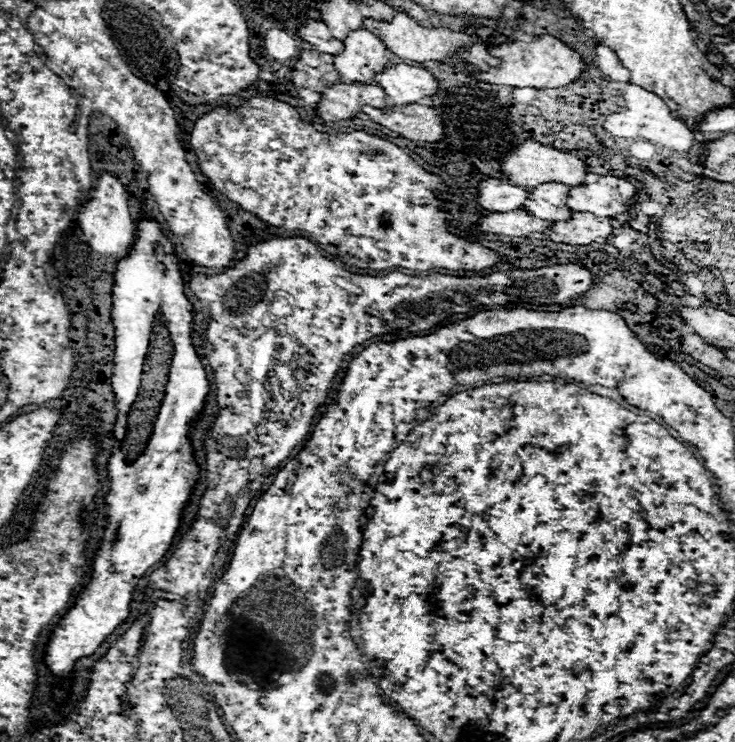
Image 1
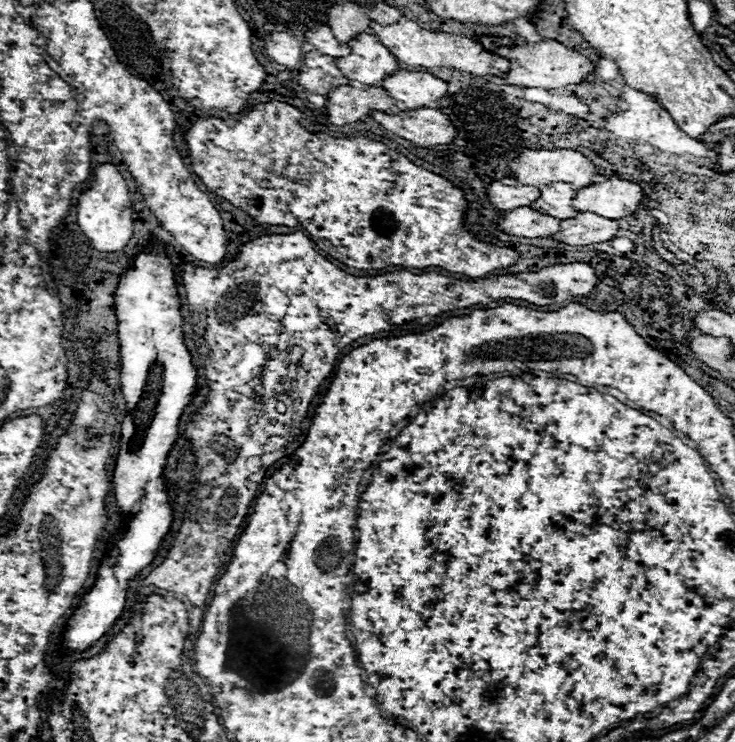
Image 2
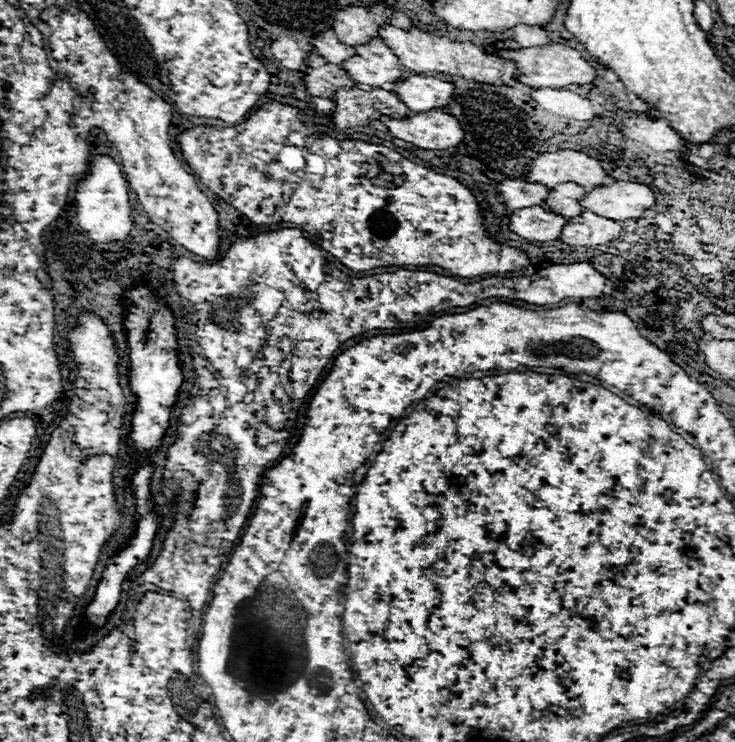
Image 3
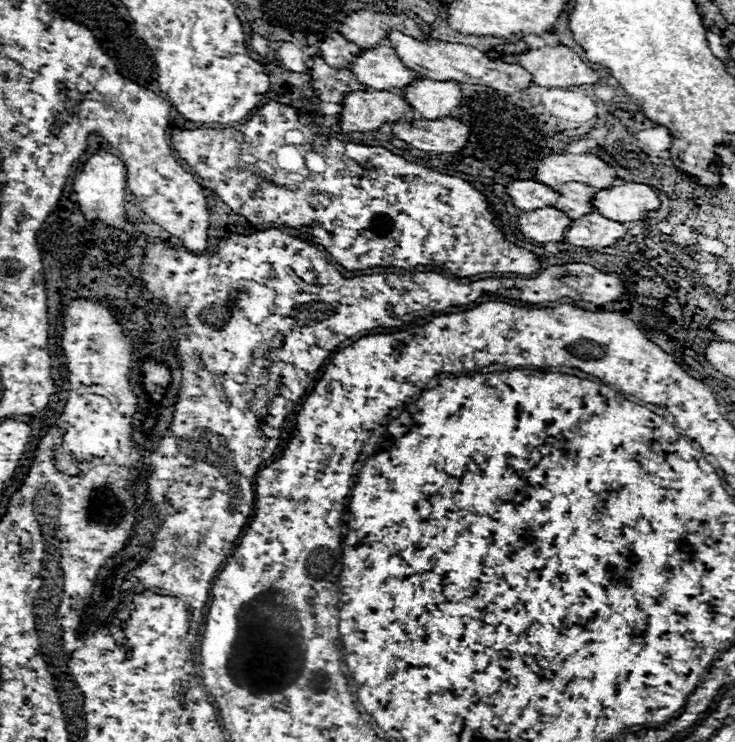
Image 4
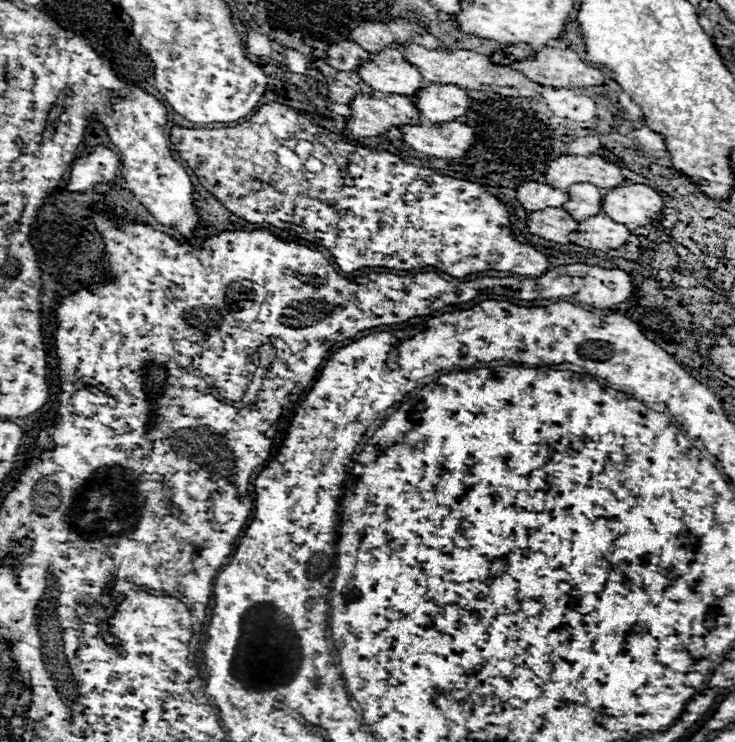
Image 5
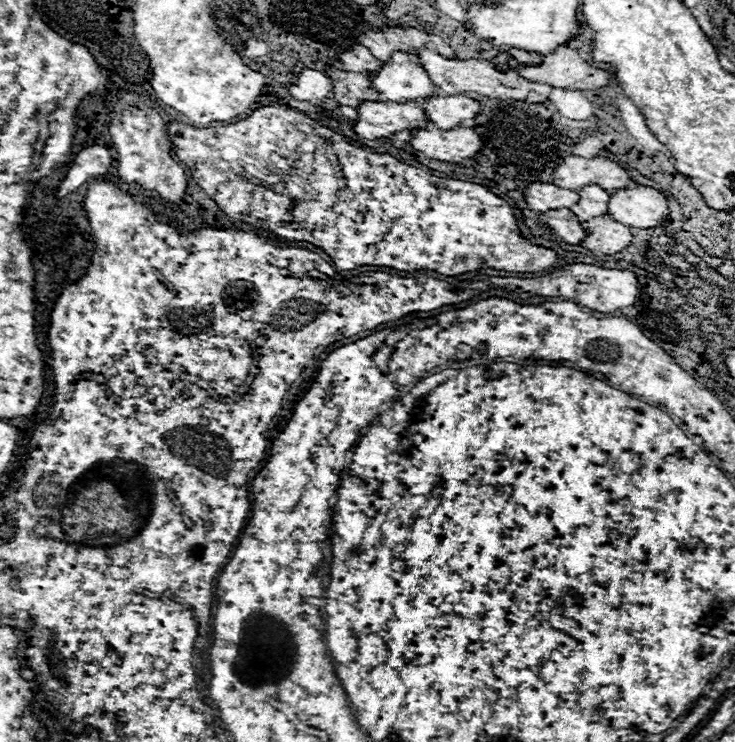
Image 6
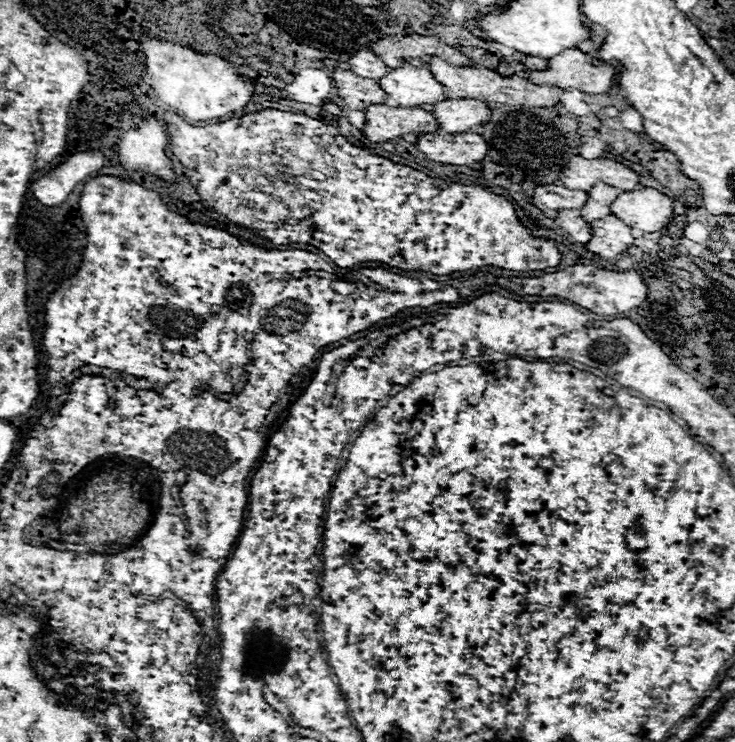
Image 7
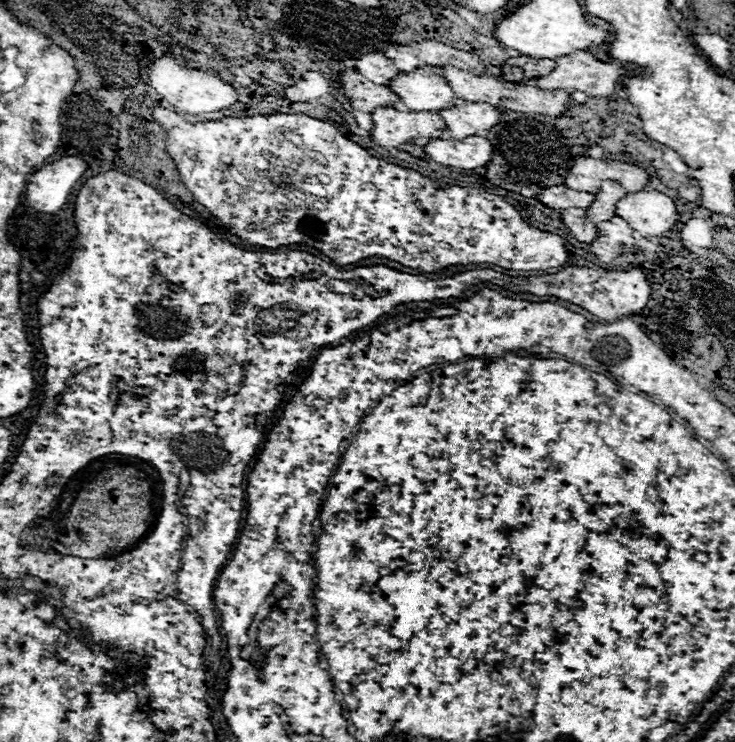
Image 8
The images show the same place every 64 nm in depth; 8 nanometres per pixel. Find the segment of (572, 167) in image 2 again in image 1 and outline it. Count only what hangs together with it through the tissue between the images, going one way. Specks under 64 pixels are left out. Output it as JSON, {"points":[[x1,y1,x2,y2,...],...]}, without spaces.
{"points":[[526,140,504,158,502,174,508,180,512,180,514,184,524,186,524,188,536,188,538,184,546,184,546,182,562,182,568,186,580,186,580,184,584,184,584,176,588,174,588,168,586,168,584,160,580,160,572,152,556,150,556,148,544,146,540,142]]}

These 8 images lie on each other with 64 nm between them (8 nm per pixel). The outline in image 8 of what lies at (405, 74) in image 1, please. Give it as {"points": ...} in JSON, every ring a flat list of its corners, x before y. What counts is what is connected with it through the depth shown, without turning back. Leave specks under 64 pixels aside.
{"points":[[462,102,448,110,440,110,438,114,444,118,454,140,478,136,480,132,494,128,502,116,494,106,486,106,484,102]]}

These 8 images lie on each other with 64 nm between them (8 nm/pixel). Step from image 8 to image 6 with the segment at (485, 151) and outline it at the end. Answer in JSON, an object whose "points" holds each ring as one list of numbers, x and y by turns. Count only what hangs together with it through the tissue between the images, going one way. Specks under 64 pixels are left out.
{"points":[[472,128,454,130,412,130,412,148,432,160,458,164,460,160,474,158,482,150,482,138]]}

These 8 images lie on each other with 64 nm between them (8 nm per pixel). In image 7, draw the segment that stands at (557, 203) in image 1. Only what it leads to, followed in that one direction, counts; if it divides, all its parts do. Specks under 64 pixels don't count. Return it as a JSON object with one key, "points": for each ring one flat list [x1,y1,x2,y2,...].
{"points":[[598,182,598,186,594,186,588,192,588,202,584,208,580,208,580,214,586,222,594,222,598,218,606,218,610,212,610,206,614,202,614,198,618,198,620,190,614,190,612,186,606,186,604,182]]}

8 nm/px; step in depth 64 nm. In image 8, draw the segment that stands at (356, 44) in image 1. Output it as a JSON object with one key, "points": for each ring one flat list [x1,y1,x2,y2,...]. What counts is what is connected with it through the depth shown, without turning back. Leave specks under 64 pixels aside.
{"points":[[428,68,398,74,390,90,394,90,406,108,414,112,438,112,460,102,450,90,450,84,438,72]]}

